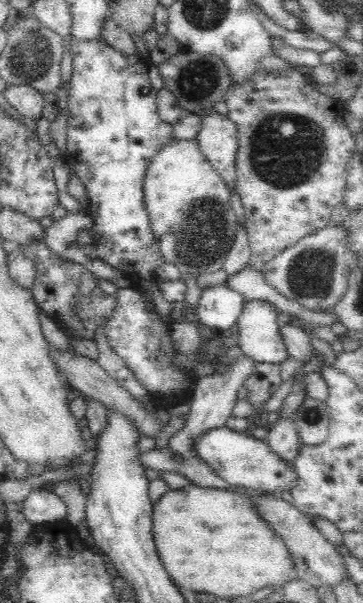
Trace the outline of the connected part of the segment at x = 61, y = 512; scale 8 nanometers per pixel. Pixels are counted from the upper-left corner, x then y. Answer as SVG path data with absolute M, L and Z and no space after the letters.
M47 485L31 491L22 504L25 518L33 525L59 522L66 516L65 503Z

